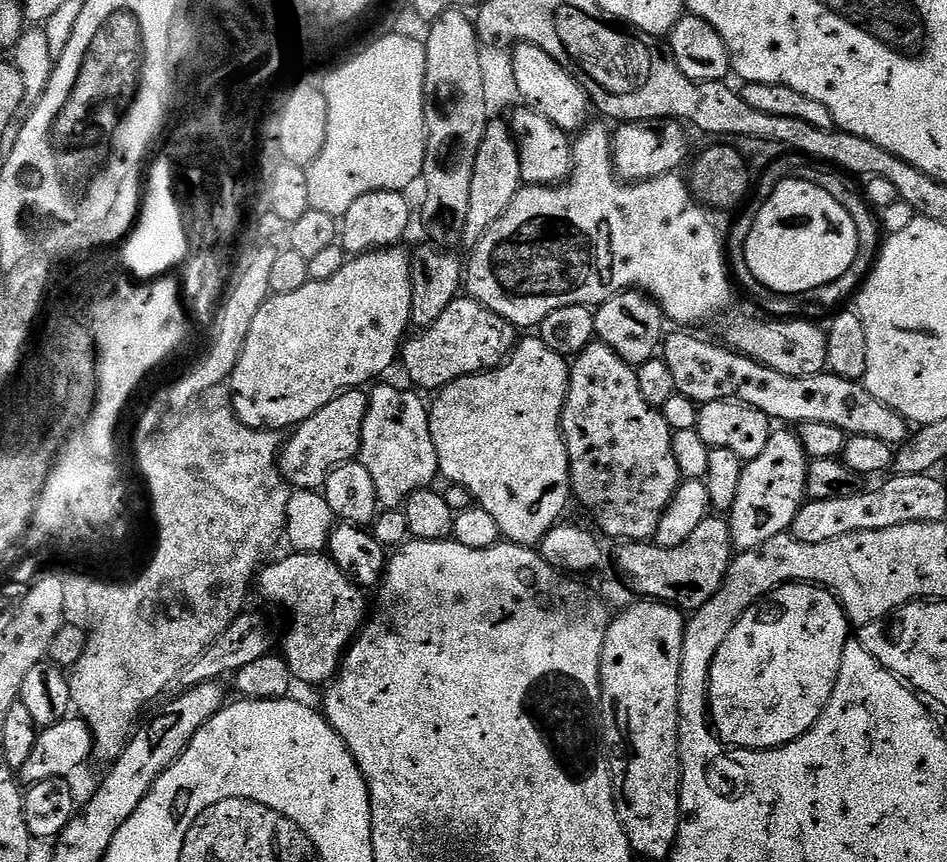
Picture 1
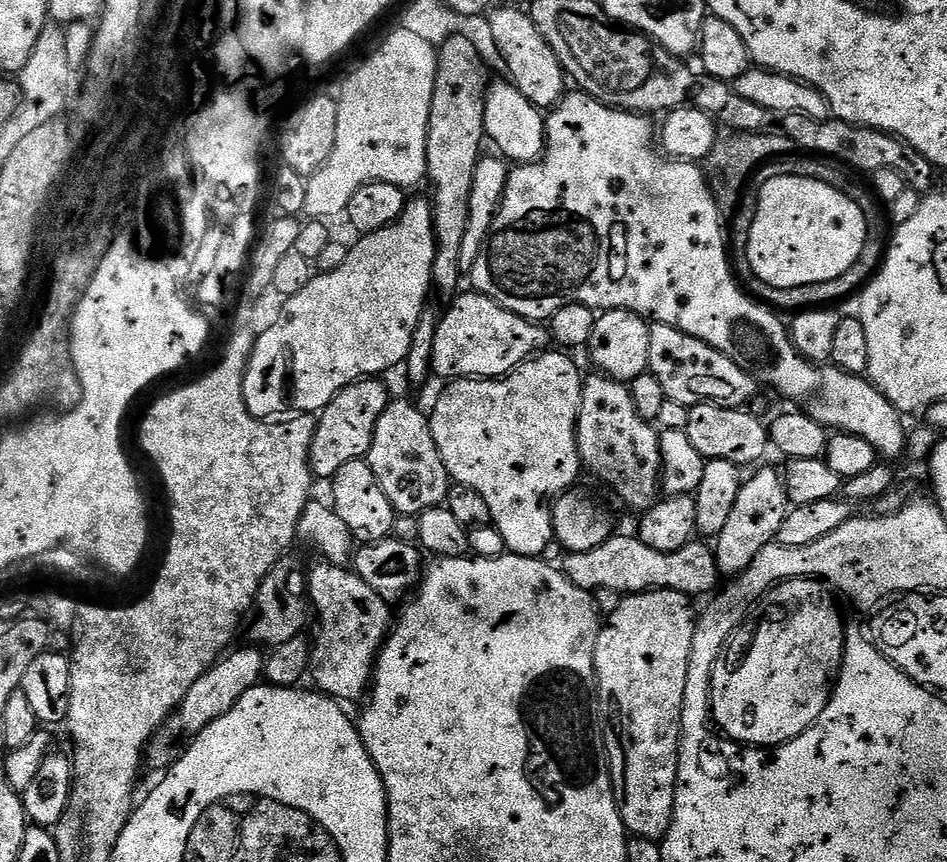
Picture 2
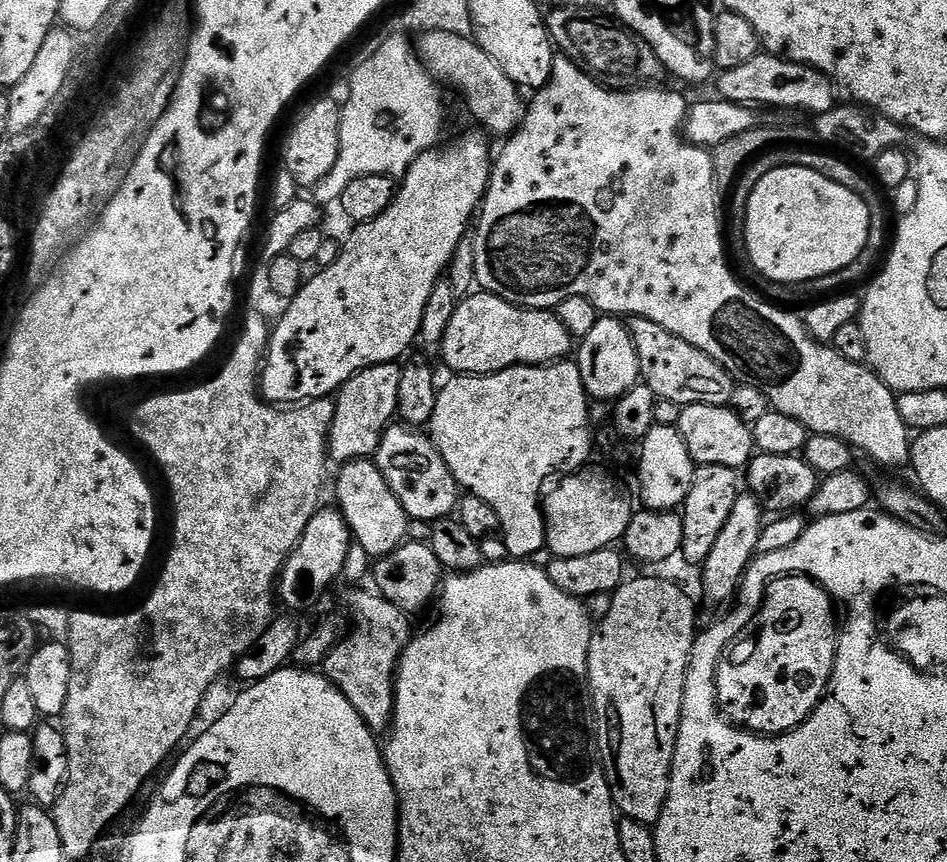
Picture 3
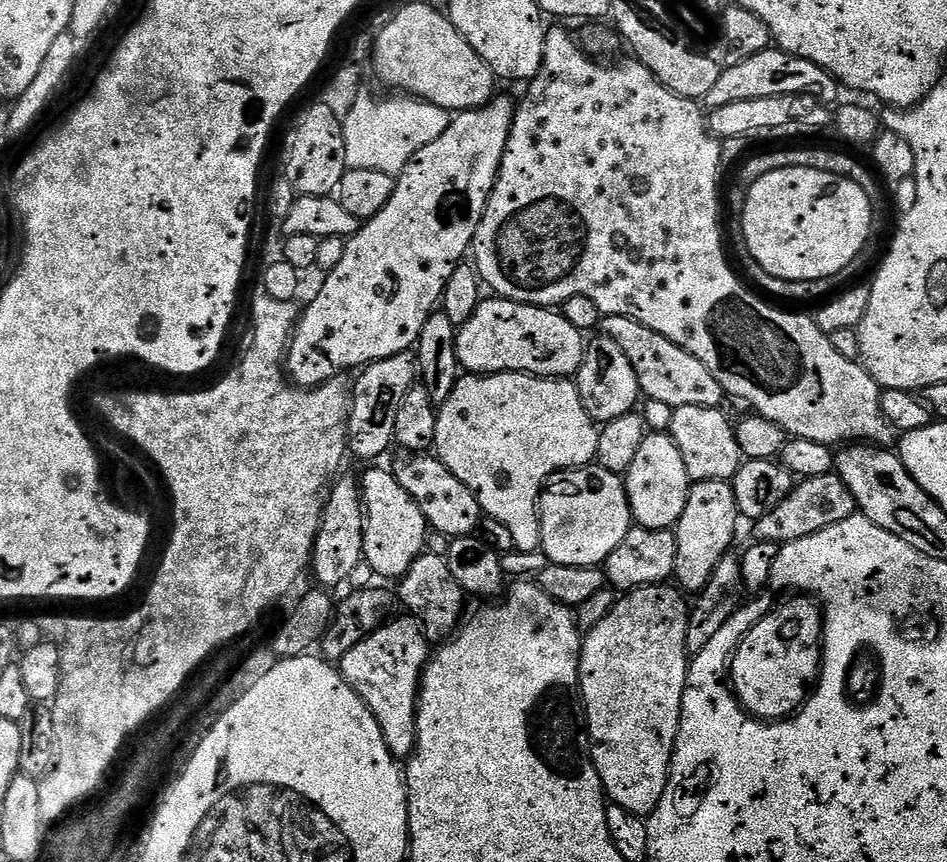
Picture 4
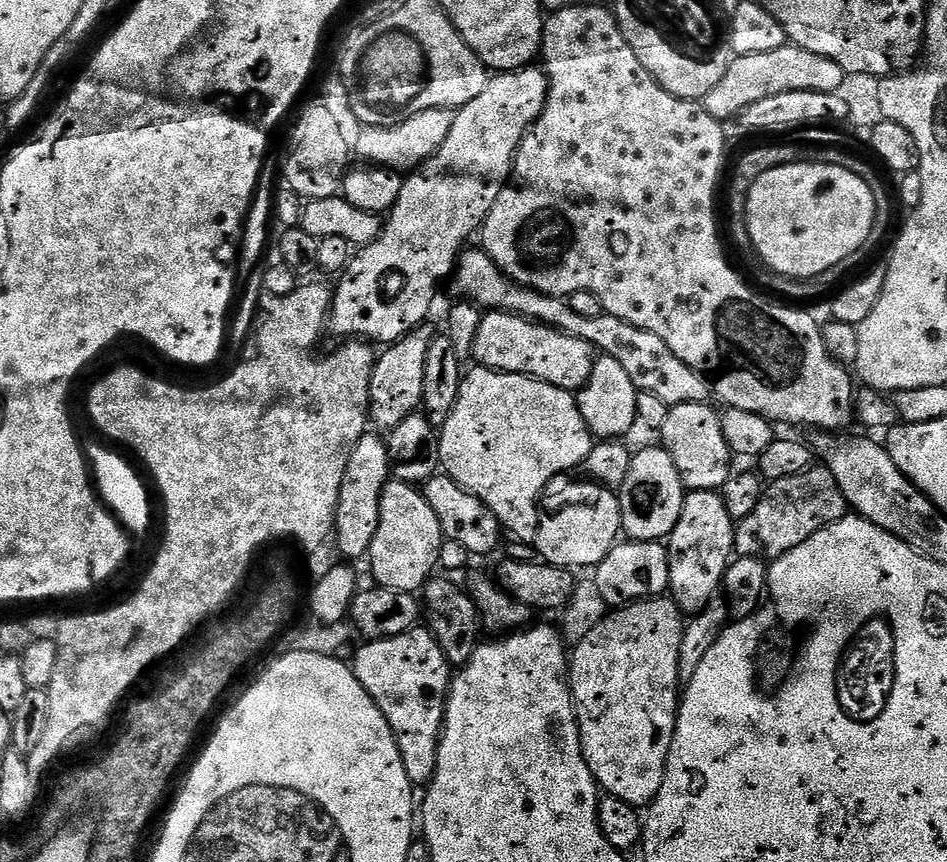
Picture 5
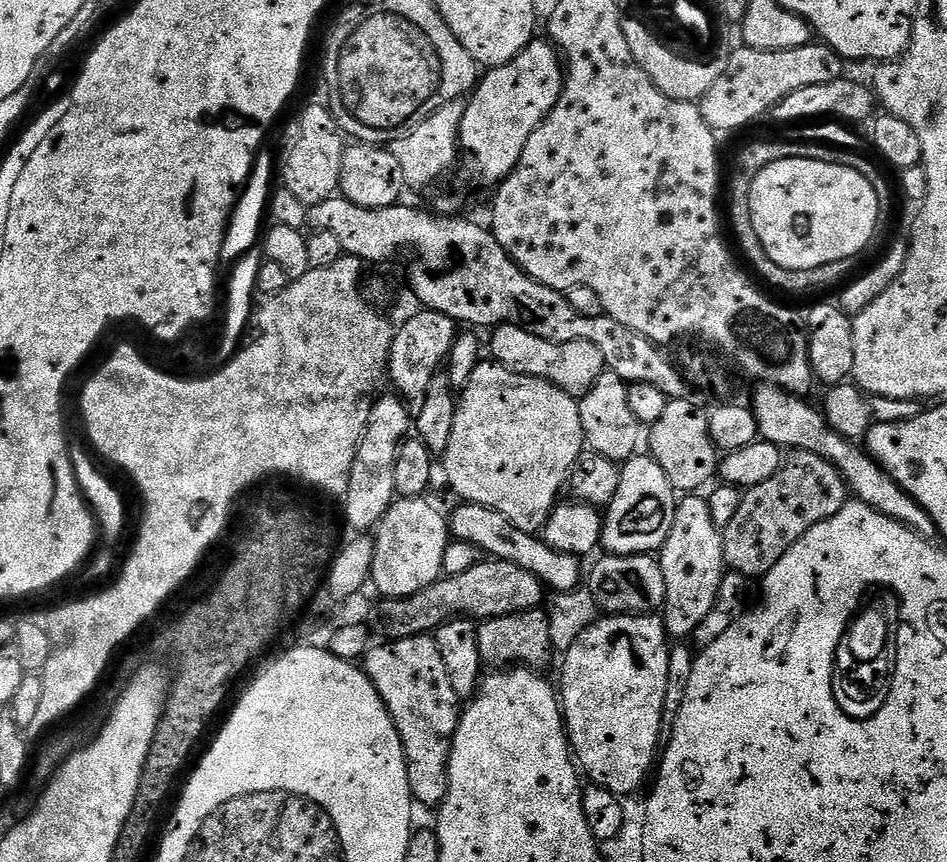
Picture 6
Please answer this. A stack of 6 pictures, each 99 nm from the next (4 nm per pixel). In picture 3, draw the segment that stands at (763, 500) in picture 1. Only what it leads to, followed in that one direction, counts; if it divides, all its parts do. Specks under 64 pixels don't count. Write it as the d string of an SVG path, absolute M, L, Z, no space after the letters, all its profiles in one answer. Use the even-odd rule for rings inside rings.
M742 494L734 502L734 510L726 526L722 528L722 534L718 536L718 542L714 544L714 550L705 558L702 571L704 571L704 604L710 611L720 614L735 601L744 582L744 576L748 573L748 566L757 555L756 547L764 530L766 512L759 500L751 494Z

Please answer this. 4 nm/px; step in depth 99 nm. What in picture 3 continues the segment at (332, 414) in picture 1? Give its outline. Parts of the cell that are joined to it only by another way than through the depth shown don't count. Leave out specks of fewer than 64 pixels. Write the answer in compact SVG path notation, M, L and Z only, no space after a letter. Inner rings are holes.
M375 364L354 374L335 393L334 422L328 435L328 455L337 465L351 460L367 460L375 457L380 449L384 431L397 419L398 382L402 382L401 365Z

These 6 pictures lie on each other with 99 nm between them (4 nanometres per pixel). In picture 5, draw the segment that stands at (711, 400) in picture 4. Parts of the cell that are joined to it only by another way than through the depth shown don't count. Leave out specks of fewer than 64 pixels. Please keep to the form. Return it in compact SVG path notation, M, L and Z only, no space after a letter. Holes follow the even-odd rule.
M465 247L460 253L450 280L453 290L460 295L457 297L475 304L481 310L509 312L548 328L556 328L567 336L590 342L597 353L615 358L621 363L626 374L630 374L630 382L634 382L637 392L658 394L658 398L662 398L662 402L666 402L669 408L683 404L709 403L713 395L712 385L701 372L686 366L686 362L682 362L682 358L678 358L678 354L674 354L674 350L670 350L670 346L666 346L666 342L662 342L658 334L650 334L650 330L630 326L630 322L622 322L622 318L607 314L598 318L582 318L582 314L569 306L567 299L543 296L533 288L514 282L490 259L487 252L479 247L472 247Z

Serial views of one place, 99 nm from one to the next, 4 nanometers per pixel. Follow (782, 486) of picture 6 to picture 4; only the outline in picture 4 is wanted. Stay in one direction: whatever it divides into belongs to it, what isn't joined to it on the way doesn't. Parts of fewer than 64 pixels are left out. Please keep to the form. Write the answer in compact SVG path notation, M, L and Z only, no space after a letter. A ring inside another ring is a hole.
M835 471L821 476L806 476L793 487L790 495L782 498L782 502L778 502L774 510L770 510L770 514L755 521L754 536L756 540L765 540L777 546L789 544L798 538L818 534L826 530L826 526L834 526L834 522L842 522L857 515L857 512L854 494L850 494L846 482L842 482L842 478L837 476Z

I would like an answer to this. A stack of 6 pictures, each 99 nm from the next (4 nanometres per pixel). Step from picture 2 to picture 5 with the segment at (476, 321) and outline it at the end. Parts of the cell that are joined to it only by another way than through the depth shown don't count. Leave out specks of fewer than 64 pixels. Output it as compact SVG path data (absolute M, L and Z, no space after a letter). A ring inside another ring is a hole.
M488 310L481 315L478 334L474 334L471 359L476 360L479 367L533 376L542 382L550 382L550 386L575 394L586 386L597 355L590 342L582 338L567 336L556 328L548 328L509 312Z

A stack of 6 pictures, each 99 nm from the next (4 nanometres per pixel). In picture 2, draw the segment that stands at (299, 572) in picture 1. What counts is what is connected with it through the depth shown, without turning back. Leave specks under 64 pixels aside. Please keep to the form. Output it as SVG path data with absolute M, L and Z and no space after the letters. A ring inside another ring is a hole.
M327 562L319 563L306 572L306 595L314 609L314 628L316 624L316 641L313 639L310 644L310 680L316 683L313 685L319 691L337 702L363 701L372 683L376 657L380 655L393 627L394 612L379 594L356 576L355 571Z

